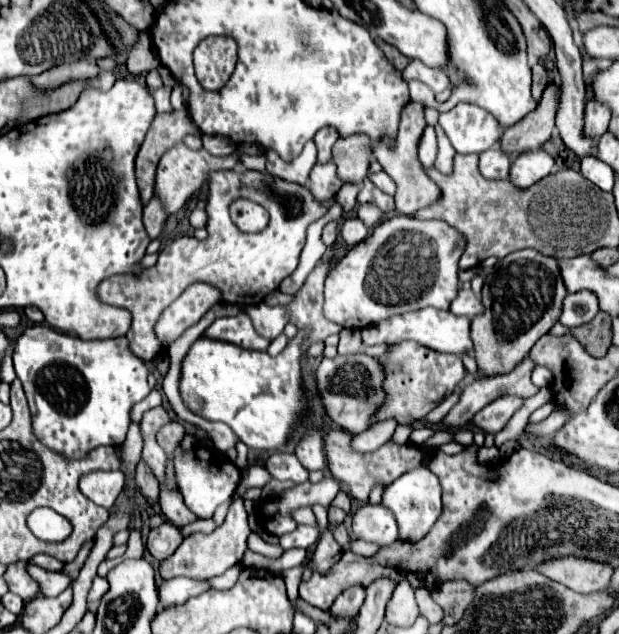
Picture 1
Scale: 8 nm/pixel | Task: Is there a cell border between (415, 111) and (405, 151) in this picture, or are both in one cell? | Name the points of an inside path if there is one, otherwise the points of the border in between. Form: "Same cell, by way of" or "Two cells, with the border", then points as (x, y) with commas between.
Same cell, by way of (408, 140)

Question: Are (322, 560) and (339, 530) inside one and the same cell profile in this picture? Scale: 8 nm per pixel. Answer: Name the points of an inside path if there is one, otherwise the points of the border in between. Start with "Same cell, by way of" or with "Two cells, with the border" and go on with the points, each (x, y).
Two cells, with the border (327, 527), (330, 529), (332, 536), (334, 536), (334, 538), (341, 544), (341, 547), (344, 550)

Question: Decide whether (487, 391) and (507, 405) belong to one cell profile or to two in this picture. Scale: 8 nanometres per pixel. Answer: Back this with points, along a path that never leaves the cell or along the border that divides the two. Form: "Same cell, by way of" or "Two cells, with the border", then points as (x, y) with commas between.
Two cells, with the border (471, 422), (473, 417), (484, 406), (488, 406), (488, 404), (497, 401), (502, 396), (517, 396), (523, 397), (523, 399)

